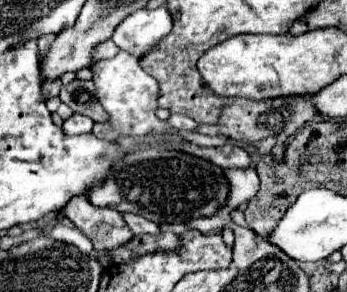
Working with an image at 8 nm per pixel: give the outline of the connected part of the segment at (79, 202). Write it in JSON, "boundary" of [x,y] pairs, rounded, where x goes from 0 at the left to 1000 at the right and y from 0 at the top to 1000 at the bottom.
{"boundary":[[[242,661],[213,675],[173,729],[184,729],[265,825],[277,860],[323,860],[386,812],[363,757],[352,757],[352,729],[259,702]]]}

